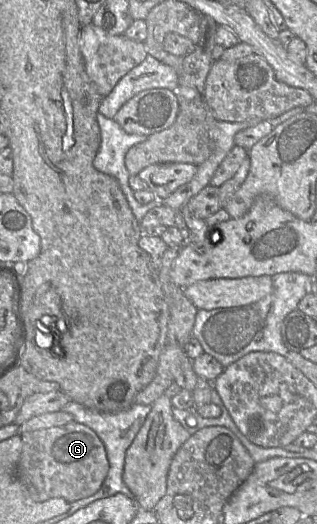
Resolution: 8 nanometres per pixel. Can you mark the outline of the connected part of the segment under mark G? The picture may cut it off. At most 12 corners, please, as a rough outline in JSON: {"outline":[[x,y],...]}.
{"outline":[[87,425],[20,436],[34,501],[93,495],[109,470]]}

